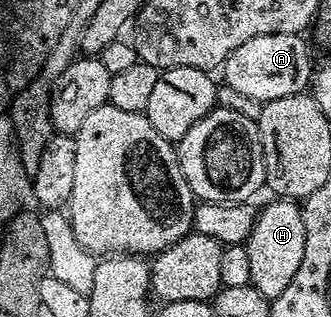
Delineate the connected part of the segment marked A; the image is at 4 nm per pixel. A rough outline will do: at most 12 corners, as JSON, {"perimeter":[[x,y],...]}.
{"perimeter":[[303,34],[245,40],[222,81],[260,103],[304,93],[313,78]]}

